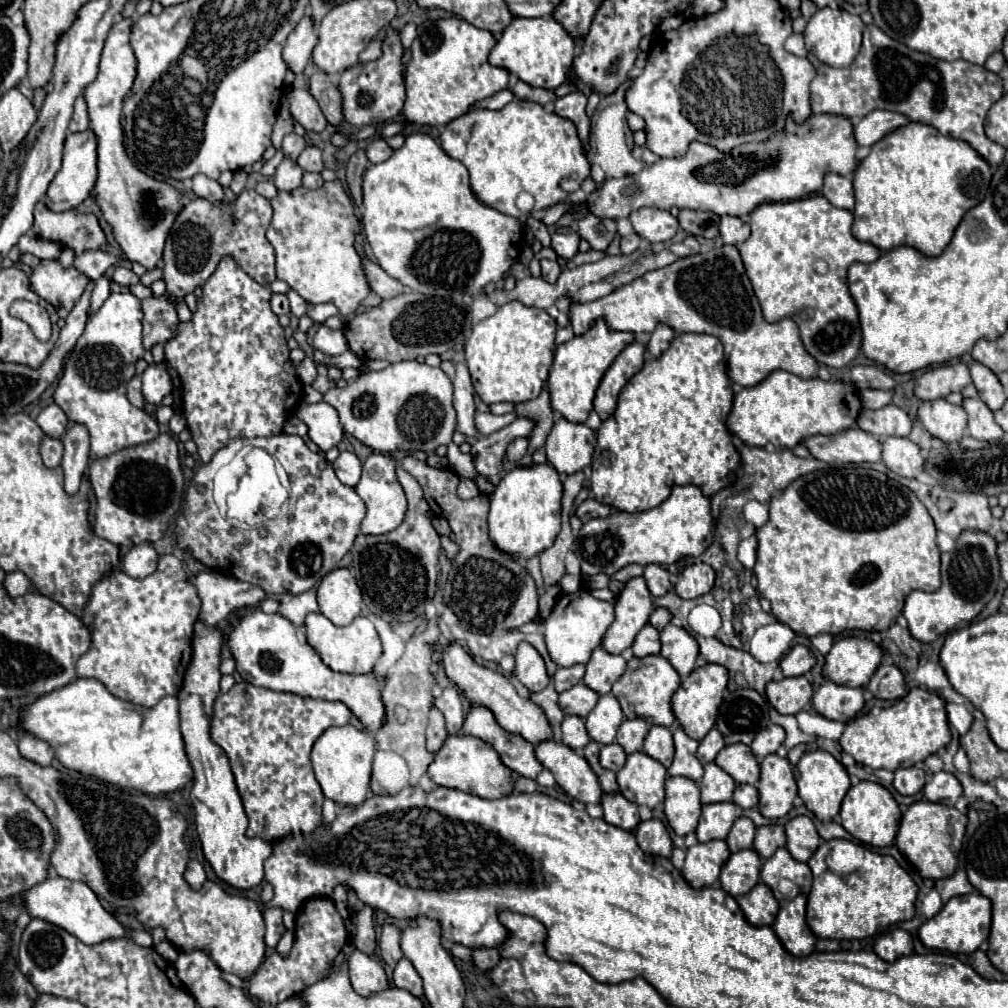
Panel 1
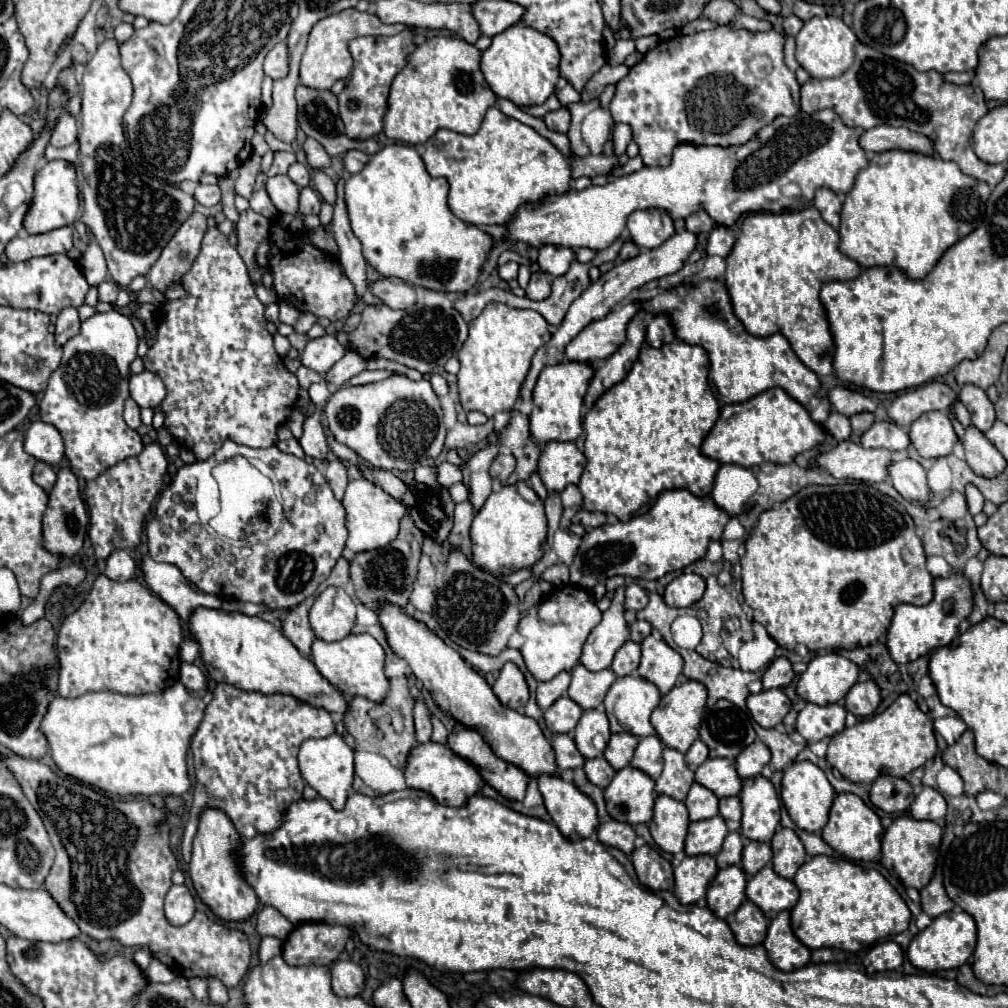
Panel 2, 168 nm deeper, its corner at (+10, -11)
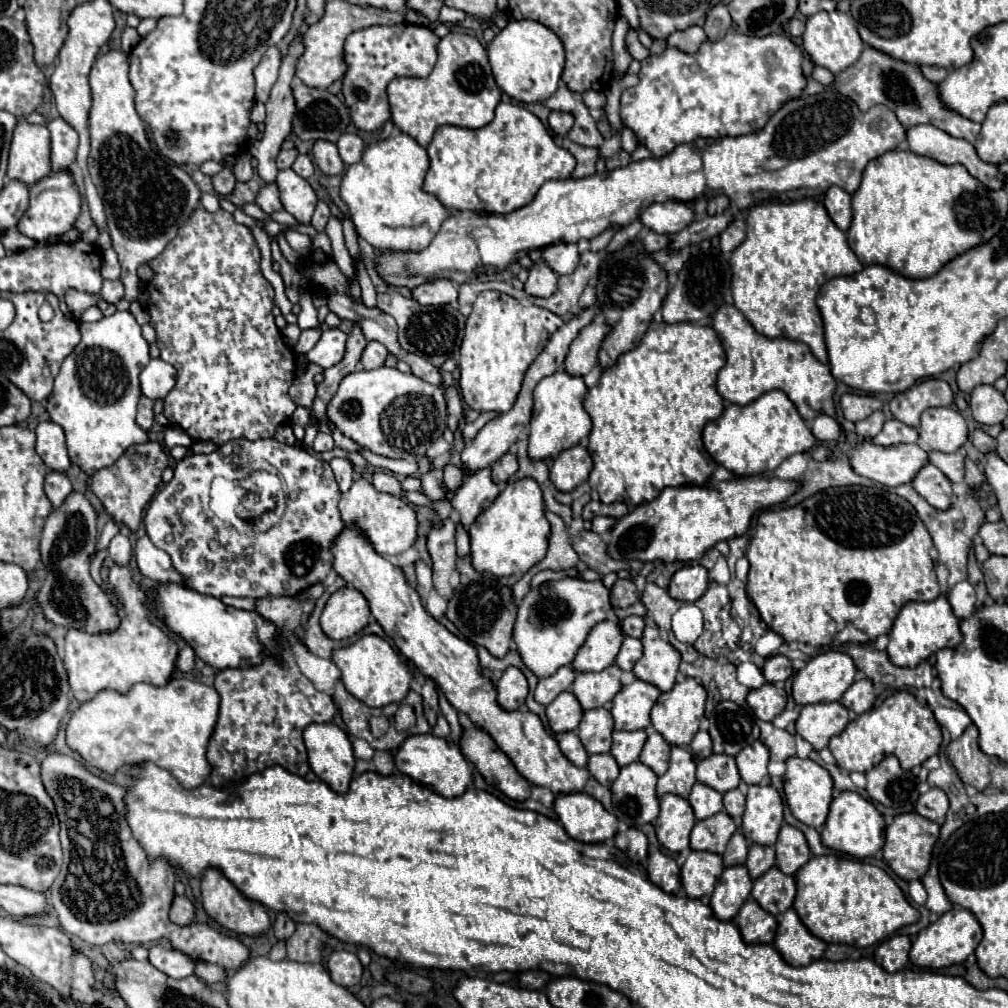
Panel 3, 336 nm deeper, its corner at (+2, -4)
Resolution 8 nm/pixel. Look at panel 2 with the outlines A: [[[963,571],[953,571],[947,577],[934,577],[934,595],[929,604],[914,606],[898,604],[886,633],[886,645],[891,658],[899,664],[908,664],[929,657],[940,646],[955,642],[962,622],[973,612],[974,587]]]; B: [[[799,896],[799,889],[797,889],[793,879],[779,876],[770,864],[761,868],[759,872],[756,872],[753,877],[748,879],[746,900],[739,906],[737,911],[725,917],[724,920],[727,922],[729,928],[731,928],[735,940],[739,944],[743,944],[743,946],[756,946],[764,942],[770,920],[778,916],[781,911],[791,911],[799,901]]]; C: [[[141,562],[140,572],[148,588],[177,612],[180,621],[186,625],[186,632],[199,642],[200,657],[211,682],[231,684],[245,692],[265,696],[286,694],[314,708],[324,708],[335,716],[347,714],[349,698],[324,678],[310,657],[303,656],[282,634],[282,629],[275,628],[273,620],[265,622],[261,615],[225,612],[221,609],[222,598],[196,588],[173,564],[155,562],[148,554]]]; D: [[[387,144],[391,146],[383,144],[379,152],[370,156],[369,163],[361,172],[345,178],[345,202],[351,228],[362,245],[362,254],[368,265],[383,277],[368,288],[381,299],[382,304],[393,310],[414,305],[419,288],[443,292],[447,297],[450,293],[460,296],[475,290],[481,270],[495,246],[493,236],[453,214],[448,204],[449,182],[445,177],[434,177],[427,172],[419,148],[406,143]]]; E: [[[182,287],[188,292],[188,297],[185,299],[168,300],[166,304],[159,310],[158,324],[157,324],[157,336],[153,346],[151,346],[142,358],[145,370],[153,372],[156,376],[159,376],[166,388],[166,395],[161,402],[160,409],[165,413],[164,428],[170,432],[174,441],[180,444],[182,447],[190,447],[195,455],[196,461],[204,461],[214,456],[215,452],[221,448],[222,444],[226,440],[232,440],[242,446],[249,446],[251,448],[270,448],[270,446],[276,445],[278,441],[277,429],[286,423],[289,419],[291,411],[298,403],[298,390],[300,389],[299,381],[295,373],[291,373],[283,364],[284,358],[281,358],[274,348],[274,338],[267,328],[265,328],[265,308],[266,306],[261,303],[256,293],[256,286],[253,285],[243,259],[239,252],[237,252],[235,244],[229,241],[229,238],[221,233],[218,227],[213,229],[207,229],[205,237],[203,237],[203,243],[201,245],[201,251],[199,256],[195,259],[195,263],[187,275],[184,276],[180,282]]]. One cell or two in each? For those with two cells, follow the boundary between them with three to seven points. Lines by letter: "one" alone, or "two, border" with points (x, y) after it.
A: one
B: two, border (746, 899), (750, 899), (769, 920)
C: two, border (220, 609), (200, 606), (188, 618), (186, 624)
D: two, border (383, 277), (400, 279), (416, 290)
E: one

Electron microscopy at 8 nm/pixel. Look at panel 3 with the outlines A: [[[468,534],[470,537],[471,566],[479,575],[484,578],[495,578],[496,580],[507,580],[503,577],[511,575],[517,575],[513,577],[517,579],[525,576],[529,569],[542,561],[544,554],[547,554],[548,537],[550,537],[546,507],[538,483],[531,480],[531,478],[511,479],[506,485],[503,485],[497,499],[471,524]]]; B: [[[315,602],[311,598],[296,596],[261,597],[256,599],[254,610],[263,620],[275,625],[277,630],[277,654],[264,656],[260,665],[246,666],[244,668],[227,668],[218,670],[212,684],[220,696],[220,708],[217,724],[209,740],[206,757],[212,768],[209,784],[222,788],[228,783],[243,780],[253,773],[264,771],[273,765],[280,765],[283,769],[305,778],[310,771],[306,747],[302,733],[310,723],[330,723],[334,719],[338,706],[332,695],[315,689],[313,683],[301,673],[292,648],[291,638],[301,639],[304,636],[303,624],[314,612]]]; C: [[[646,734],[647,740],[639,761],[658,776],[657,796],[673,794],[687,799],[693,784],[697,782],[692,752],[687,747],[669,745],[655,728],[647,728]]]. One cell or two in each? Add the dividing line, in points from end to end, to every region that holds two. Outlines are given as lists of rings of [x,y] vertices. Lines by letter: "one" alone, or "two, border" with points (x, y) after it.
A: one
B: one
C: two, border (672, 746), (669, 752), (667, 768), (664, 773), (658, 776)

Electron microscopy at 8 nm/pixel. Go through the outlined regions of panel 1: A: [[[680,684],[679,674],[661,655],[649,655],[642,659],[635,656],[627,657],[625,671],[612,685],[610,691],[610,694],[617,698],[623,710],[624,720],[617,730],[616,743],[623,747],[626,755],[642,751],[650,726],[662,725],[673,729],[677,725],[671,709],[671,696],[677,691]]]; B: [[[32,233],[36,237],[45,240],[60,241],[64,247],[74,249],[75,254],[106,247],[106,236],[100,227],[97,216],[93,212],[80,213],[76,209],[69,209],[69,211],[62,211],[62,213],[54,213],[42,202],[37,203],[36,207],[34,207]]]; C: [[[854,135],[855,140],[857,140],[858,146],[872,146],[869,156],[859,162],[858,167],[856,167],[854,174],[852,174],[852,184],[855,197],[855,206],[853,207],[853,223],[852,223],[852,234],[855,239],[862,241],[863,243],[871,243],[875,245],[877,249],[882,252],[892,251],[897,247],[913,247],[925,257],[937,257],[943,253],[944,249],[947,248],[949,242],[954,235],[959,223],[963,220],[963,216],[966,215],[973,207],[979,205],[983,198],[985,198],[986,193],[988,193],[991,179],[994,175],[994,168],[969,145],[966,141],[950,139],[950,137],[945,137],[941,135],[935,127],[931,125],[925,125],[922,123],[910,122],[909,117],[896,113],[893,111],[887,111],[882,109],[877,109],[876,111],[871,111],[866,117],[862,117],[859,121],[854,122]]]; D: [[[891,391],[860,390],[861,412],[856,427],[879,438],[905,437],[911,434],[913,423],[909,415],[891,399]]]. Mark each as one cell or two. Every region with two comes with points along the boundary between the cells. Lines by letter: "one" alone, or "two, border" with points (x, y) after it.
A: two, border (624, 718), (639, 716), (650, 725)
B: one
C: two, border (909, 123), (895, 128), (871, 145)
D: two, border (893, 402), (885, 404), (880, 408), (862, 408)

